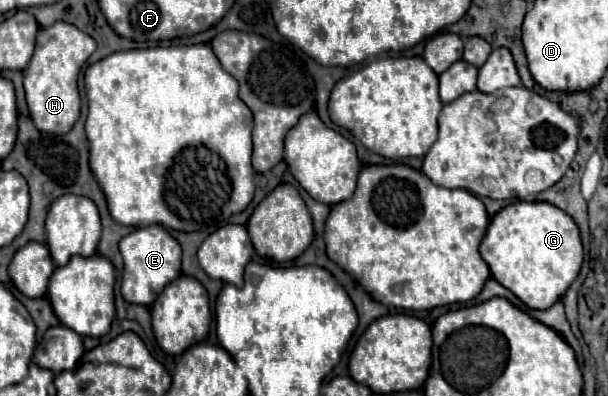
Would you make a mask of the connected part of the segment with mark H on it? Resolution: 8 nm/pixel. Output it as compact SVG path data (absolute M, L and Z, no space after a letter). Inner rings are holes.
M55 22L53 26L39 30L33 58L23 72L29 114L39 132L65 134L77 122L81 112L77 76L87 58L95 52L95 48L97 44L89 34L65 22Z

